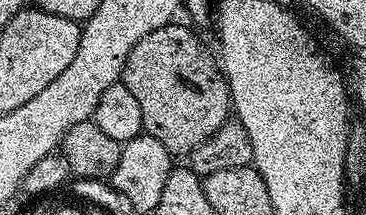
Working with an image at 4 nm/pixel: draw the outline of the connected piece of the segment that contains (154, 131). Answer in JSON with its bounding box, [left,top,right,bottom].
[123,23,231,155]

